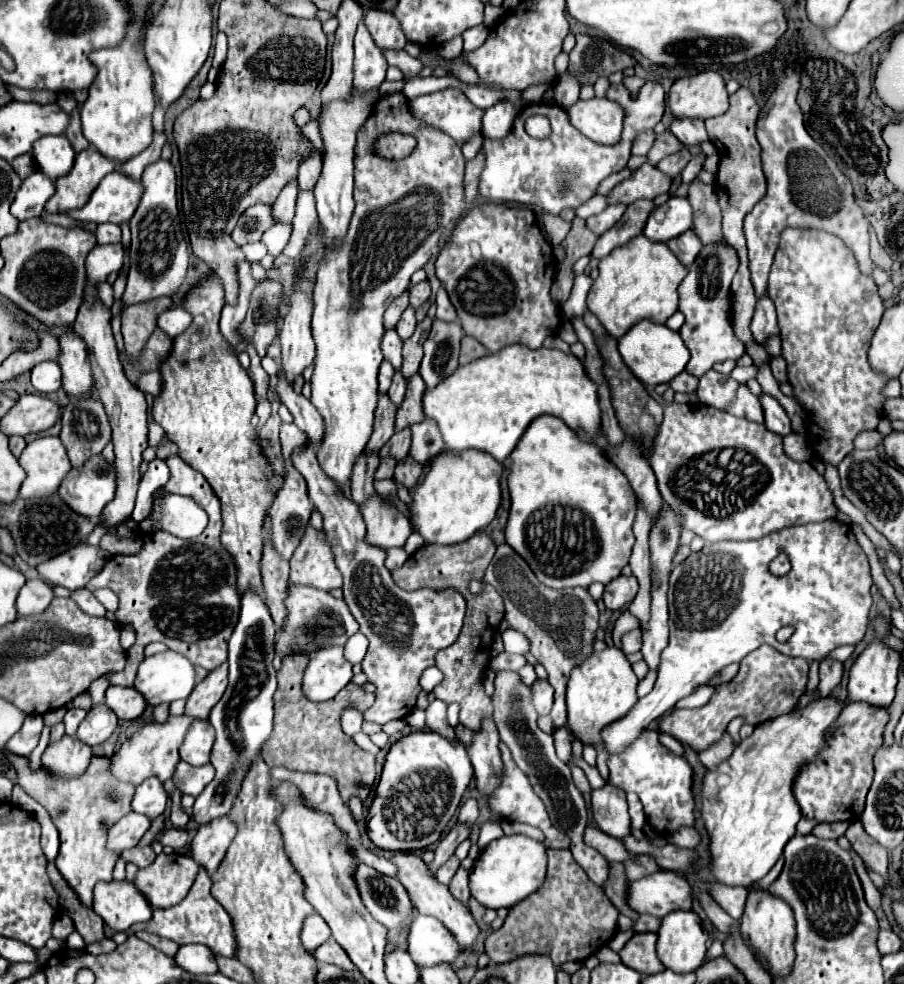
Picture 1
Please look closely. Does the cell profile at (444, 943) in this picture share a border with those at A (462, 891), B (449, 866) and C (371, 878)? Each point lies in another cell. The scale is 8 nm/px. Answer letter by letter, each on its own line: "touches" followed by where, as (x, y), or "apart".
A: apart
B: apart
C: touches (408, 931)

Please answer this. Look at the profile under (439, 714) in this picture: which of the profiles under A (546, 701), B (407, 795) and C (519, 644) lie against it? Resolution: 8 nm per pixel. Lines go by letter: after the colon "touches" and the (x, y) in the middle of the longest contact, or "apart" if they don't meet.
A: apart
B: touches (442, 735)
C: apart

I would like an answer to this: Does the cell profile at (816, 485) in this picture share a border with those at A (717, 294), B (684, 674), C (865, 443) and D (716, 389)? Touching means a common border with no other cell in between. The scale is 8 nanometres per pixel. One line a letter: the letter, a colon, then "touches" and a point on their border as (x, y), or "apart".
A: apart
B: touches (769, 533)
C: apart
D: touches (711, 406)

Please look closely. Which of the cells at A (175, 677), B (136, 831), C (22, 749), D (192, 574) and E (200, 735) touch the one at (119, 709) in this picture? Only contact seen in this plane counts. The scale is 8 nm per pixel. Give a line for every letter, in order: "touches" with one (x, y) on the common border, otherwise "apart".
A: touches (141, 694)
B: apart
C: apart
D: touches (121, 685)
E: apart

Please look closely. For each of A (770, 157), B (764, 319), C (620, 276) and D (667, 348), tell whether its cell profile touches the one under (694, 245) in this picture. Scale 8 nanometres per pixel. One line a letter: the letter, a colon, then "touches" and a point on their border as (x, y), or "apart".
A: apart
B: apart
C: touches (675, 255)
D: apart

